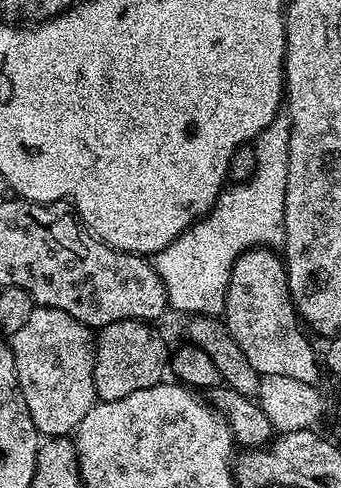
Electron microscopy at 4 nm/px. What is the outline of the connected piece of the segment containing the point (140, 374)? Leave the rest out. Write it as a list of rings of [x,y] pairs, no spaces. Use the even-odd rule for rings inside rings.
[[[117,320],[117,324],[109,324],[98,331],[93,368],[98,401],[121,400],[121,396],[141,392],[141,388],[153,388],[164,381],[169,370],[169,349],[166,340],[155,329],[150,322]]]

